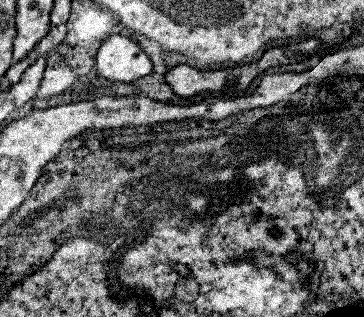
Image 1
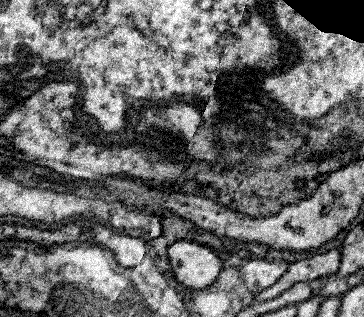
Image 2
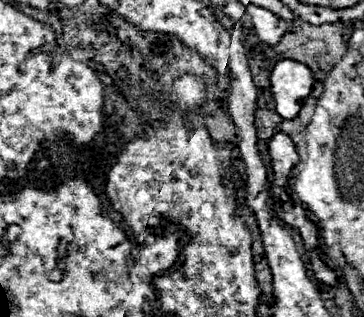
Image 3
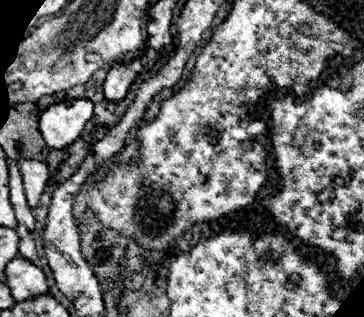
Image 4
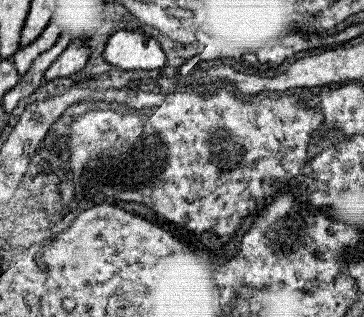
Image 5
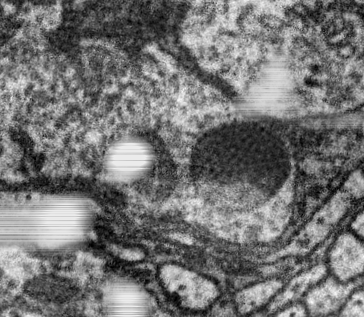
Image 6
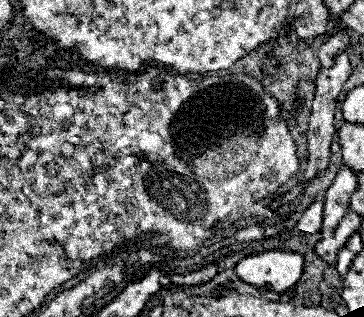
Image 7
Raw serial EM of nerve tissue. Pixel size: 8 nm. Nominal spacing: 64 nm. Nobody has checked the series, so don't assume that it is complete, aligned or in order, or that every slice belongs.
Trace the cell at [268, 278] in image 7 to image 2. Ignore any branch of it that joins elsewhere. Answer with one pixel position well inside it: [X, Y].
[196, 266]

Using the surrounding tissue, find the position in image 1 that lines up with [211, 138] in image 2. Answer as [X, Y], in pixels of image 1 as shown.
[153, 181]

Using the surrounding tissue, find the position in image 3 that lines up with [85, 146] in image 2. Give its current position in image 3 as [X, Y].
[209, 242]

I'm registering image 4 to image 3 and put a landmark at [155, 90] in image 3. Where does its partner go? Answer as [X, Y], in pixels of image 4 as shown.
[140, 227]

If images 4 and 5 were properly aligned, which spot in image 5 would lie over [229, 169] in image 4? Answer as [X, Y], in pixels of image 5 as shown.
[210, 192]

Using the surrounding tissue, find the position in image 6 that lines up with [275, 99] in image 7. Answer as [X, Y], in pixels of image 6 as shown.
[301, 173]

